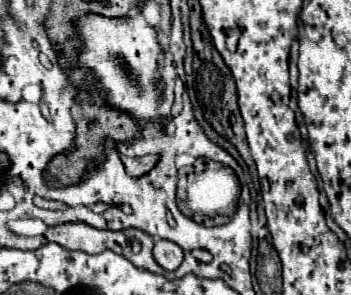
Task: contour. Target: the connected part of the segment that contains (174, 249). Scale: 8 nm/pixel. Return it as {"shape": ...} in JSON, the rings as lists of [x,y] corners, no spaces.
{"shape":[[[156,240],[154,244],[154,260],[164,268],[164,270],[176,270],[182,264],[184,252],[178,244],[168,242],[168,240]]]}

